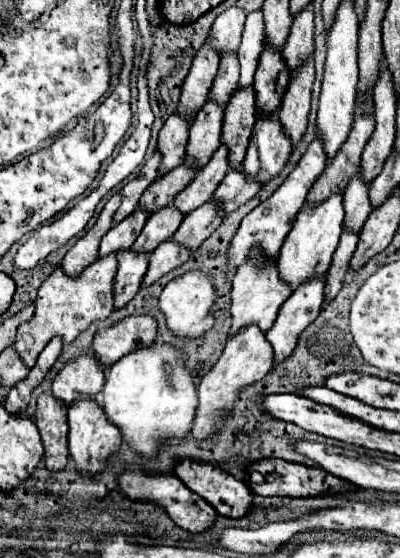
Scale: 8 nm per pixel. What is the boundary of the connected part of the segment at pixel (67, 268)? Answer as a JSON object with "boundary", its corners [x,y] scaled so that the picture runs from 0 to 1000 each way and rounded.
{"boundary":[[[288,348],[268,366],[263,373],[253,376],[238,405],[213,419],[203,423],[188,441],[163,455],[158,470],[153,470],[153,484],[168,491],[168,495],[198,495],[223,473],[233,473],[243,466],[243,444],[248,444],[248,434],[253,427],[273,416],[273,409],[283,405],[283,384],[288,376],[298,373],[303,366],[303,351]]]}

